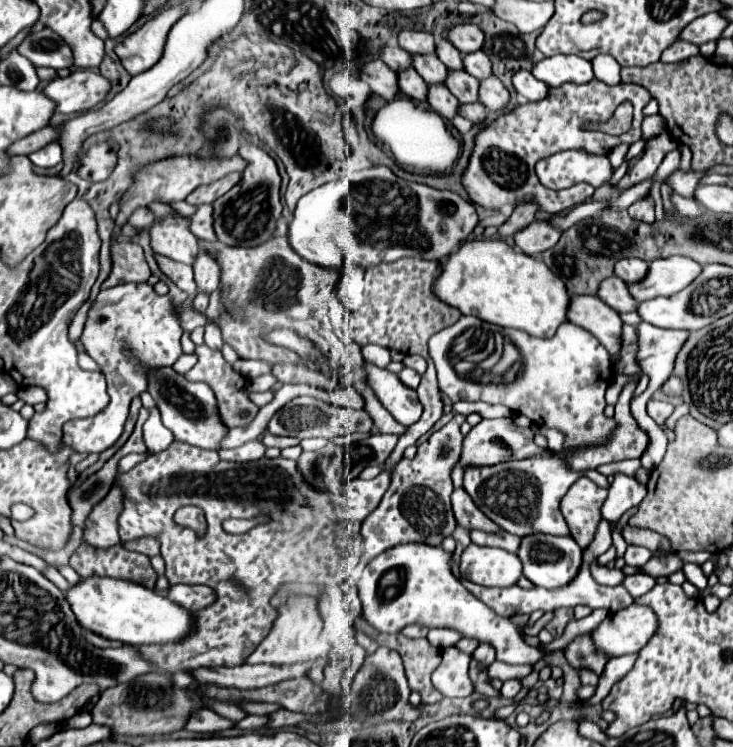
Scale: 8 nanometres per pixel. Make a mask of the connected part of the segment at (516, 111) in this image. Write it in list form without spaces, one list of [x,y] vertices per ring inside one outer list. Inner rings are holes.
[[[592,79],[590,83],[584,85],[566,83],[562,87],[550,87],[546,99],[528,101],[524,105],[516,105],[512,111],[500,113],[496,121],[488,123],[474,137],[474,149],[468,167],[462,173],[462,185],[470,201],[486,209],[500,209],[506,203],[518,205],[522,203],[524,195],[532,195],[534,201],[540,205],[540,209],[548,213],[560,213],[568,207],[588,201],[594,193],[594,187],[590,187],[588,183],[578,183],[562,191],[542,187],[542,183],[534,173],[536,161],[568,149],[582,149],[594,155],[608,155],[620,143],[628,143],[628,145],[636,143],[640,139],[640,123],[644,119],[642,109],[646,107],[648,101],[650,95],[646,93],[646,89],[634,83],[606,85],[598,79]],[[624,101],[630,101],[634,105],[634,123],[628,129],[628,133],[622,133],[618,137],[608,137],[606,133],[600,131],[582,129],[584,121],[606,121],[608,117],[612,117],[616,107]]]

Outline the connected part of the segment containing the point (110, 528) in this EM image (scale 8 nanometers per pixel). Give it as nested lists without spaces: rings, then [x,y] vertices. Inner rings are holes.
[[[112,487],[110,493],[104,497],[102,503],[98,503],[90,517],[84,523],[84,541],[88,545],[108,549],[112,545],[120,543],[118,537],[118,515],[122,511],[122,491],[118,487]]]

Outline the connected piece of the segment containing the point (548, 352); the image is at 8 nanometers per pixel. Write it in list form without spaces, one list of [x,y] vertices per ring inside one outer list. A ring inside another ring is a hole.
[[[460,317],[454,325],[438,331],[428,341],[428,353],[436,365],[440,391],[448,395],[454,403],[456,401],[486,401],[486,403],[500,403],[512,409],[514,413],[526,415],[532,423],[558,429],[564,435],[564,451],[572,453],[574,449],[586,449],[604,445],[606,439],[612,437],[616,429],[616,421],[604,415],[604,391],[612,379],[612,365],[610,355],[602,347],[602,343],[590,335],[586,329],[576,327],[572,323],[562,323],[554,337],[538,339],[518,329],[502,329],[492,327],[478,317]],[[468,329],[492,329],[506,335],[520,353],[522,371],[516,375],[512,383],[480,383],[464,379],[456,373],[450,349],[454,341]]]

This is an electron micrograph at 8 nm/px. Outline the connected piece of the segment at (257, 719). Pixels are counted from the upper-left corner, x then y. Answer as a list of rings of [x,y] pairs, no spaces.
[[[246,715],[236,727],[238,729],[250,729],[250,731],[256,731],[256,729],[264,729],[266,723],[270,721],[270,717],[260,717],[260,715]]]

